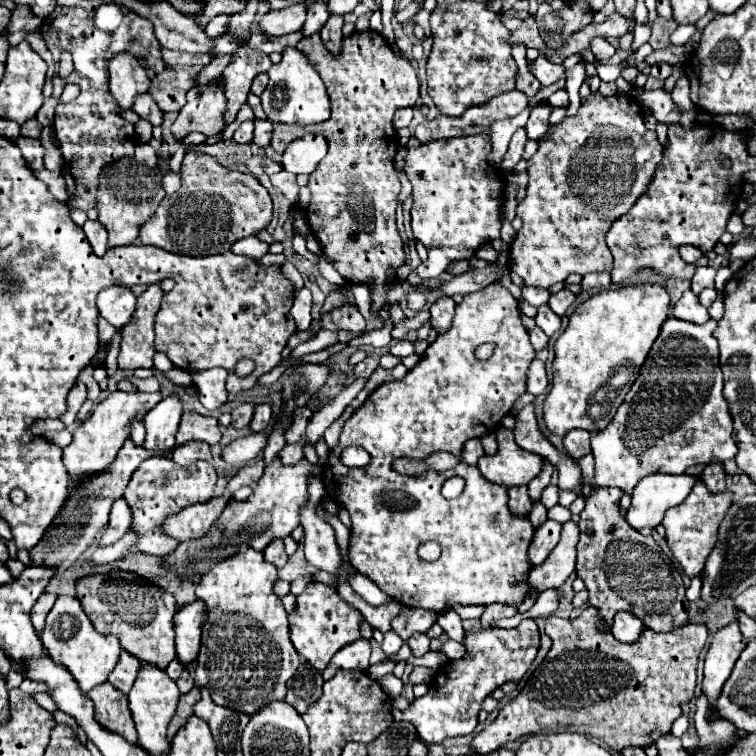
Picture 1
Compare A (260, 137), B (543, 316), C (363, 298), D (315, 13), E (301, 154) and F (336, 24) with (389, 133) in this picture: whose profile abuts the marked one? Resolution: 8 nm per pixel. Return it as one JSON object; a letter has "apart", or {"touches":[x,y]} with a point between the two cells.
{"A":{"touches":[272,134]},"B":"apart","C":{"touches":[364,285]},"D":{"touches":[311,35]},"E":{"touches":[311,133]},"F":{"touches":[328,50]}}

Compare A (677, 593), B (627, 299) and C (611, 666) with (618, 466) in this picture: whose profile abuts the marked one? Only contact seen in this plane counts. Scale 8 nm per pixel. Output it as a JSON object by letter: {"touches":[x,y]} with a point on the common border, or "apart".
{"A":{"touches":[612,486]},"B":{"touches":[635,378]},"C":"apart"}

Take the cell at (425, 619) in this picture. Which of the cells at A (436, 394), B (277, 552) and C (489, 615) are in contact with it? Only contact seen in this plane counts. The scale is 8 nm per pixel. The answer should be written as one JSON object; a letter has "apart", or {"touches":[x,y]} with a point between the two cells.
{"A":{"touches":[421,608]},"B":"apart","C":"apart"}

